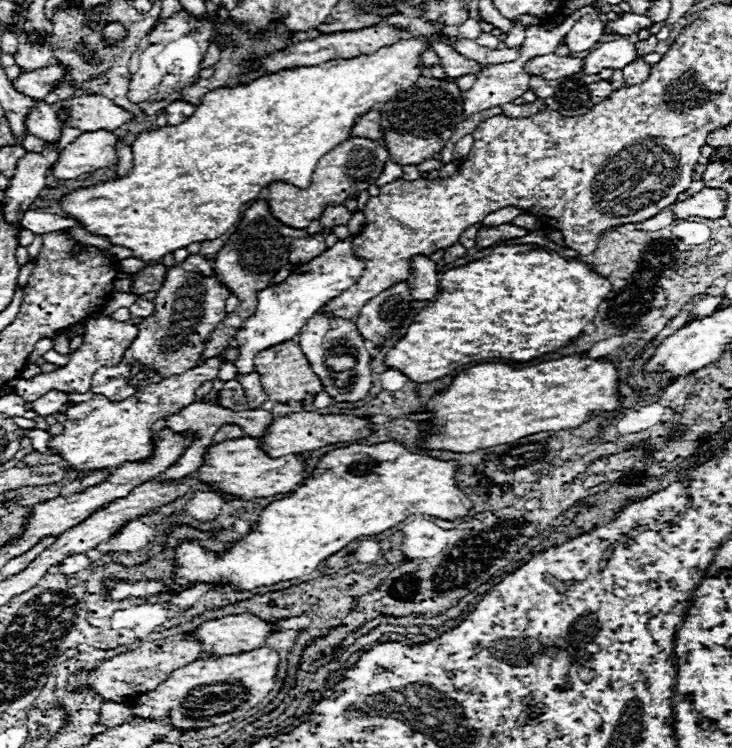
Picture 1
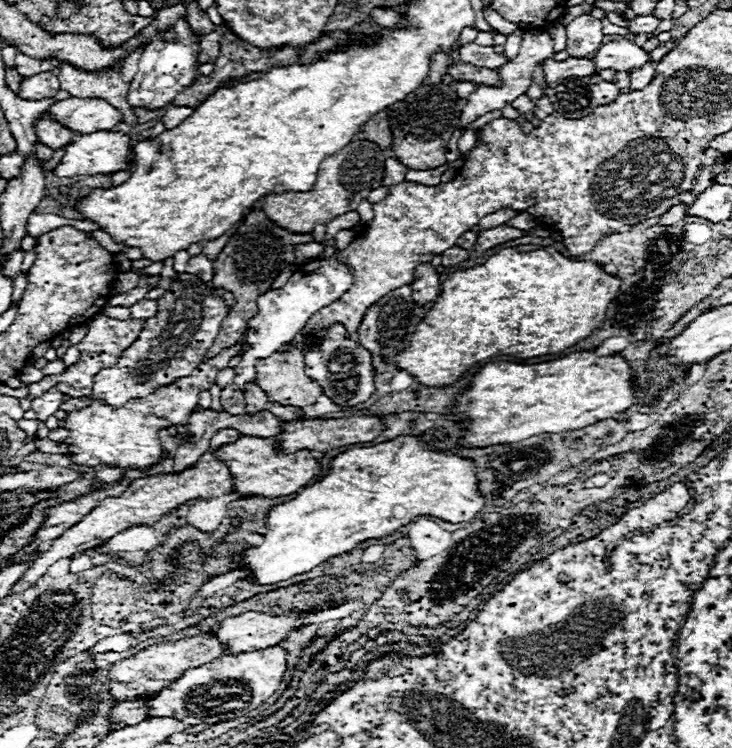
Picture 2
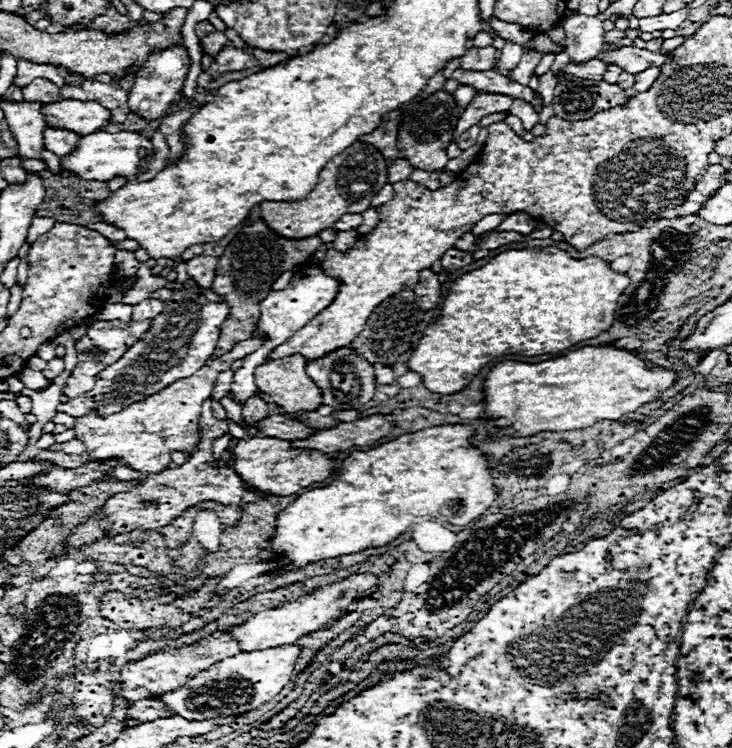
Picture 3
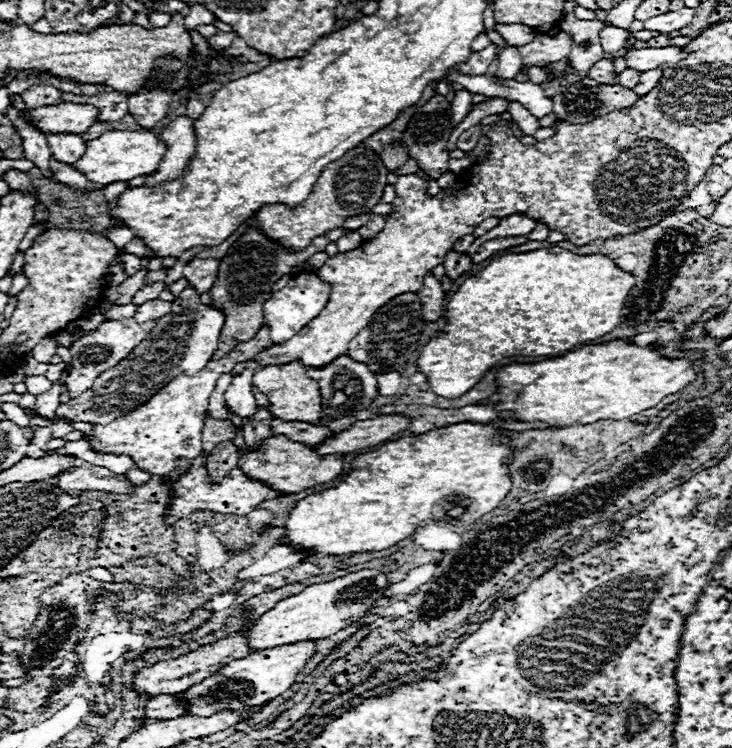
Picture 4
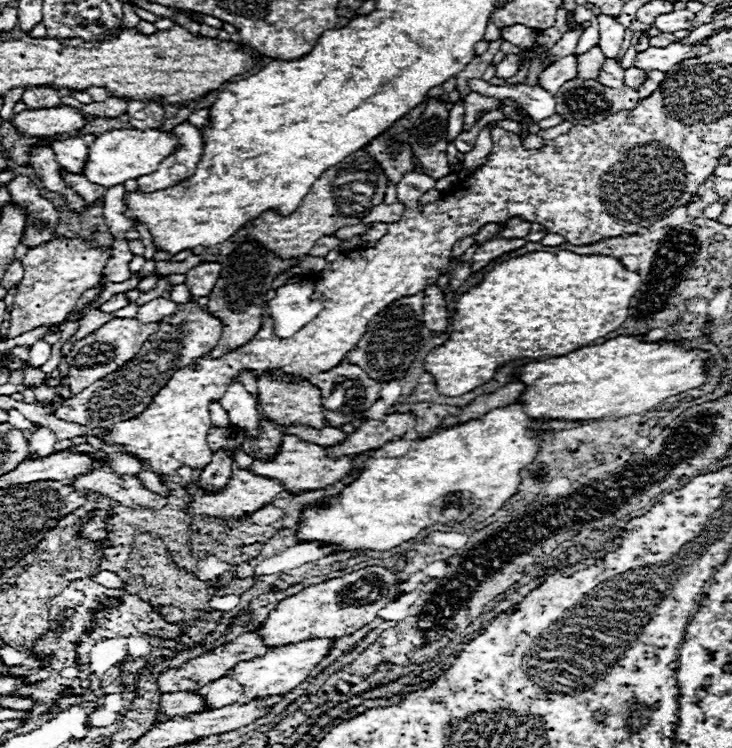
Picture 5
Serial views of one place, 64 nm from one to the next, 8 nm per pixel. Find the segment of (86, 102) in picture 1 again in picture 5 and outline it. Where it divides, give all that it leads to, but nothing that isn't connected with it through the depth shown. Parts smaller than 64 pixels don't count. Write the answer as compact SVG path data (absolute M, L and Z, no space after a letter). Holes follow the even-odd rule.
M72 106L24 110L14 116L12 124L24 136L56 136L72 134L84 128L86 116L82 110Z

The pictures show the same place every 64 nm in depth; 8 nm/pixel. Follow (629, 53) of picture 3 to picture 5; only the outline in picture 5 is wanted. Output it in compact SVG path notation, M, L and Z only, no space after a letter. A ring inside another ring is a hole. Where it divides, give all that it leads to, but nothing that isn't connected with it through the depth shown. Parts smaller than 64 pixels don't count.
M668 44L666 48L648 48L644 52L638 52L634 58L636 68L648 68L648 70L660 70L668 72L672 66L676 66L682 60L688 60L692 56L702 56L708 52L708 46L692 46L692 44Z

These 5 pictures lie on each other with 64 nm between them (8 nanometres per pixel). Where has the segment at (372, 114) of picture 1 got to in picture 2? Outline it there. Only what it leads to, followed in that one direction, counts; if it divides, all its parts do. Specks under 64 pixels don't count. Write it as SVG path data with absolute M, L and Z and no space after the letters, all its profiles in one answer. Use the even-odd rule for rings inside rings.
M386 112L372 116L372 120L368 120L368 124L364 124L364 128L356 132L356 138L370 140L370 142L378 144L380 148L390 148L392 132L390 132L390 126L386 120Z

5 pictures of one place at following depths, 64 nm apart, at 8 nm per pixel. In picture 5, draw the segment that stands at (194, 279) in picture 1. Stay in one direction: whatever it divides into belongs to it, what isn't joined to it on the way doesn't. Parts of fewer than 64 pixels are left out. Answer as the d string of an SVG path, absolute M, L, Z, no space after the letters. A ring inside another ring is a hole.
M190 296L186 304L176 306L176 316L166 316L164 320L160 320L160 330L142 344L140 352L132 360L128 360L128 364L122 364L116 372L100 378L78 396L66 400L54 414L60 416L60 420L84 424L90 428L108 428L114 422L134 418L148 408L152 396L156 396L156 392L164 388L164 384L176 370L208 356L208 352L218 344L220 334L222 322L216 316L208 314L208 310L200 308L196 298Z

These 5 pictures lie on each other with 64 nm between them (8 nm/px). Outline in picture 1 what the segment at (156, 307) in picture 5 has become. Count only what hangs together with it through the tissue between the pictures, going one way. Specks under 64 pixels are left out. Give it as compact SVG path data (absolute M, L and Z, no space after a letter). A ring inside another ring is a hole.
M138 298L138 300L130 306L130 314L132 314L134 318L146 318L146 316L152 316L152 312L154 312L154 304L152 304L150 300Z

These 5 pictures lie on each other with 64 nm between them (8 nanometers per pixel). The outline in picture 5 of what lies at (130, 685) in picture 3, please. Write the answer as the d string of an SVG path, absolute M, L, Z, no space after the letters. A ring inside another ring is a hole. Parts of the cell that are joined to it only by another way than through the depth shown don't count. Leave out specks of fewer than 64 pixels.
M248 632L248 634L242 634L240 638L236 638L234 642L226 642L226 644L222 644L222 646L210 650L210 652L204 652L198 658L192 658L192 660L184 662L178 668L166 668L166 670L162 670L158 674L158 678L156 678L156 684L158 684L158 690L160 692L196 690L196 688L208 684L210 680L216 680L216 678L224 676L228 672L228 668L232 668L234 664L244 662L244 660L252 660L256 656L264 656L264 652L268 652L268 646L264 646L262 638L256 632Z

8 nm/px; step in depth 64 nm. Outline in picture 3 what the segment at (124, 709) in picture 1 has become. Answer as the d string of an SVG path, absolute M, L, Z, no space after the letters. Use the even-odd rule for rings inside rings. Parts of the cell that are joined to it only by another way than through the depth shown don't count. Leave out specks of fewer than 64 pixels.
M144 698L128 706L128 714L124 722L134 722L134 720L144 722L144 720L156 720L160 716L174 716L174 712L166 710L158 698Z

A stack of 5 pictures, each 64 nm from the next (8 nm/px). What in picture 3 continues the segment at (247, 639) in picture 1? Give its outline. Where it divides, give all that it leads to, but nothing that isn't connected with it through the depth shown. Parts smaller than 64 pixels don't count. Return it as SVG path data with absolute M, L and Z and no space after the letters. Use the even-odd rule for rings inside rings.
M356 574L356 576L346 578L344 582L336 582L332 586L318 588L310 596L302 596L302 598L298 598L294 602L286 602L284 606L252 614L242 624L232 626L226 632L240 644L242 652L294 644L300 636L316 632L320 626L330 626L334 620L342 618L342 614L340 614L342 608L346 608L348 604L352 604L352 602L356 602L360 598L366 598L370 592L374 592L374 588L376 588L376 576L372 576L372 574Z

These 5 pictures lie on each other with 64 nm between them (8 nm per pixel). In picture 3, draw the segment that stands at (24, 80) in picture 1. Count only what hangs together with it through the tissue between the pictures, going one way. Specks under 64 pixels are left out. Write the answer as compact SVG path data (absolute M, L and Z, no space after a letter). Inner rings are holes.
M32 80L32 84L28 84L28 88L22 88L22 96L26 102L44 102L44 104L50 104L50 102L56 102L58 100L58 94L60 94L60 88L56 84L52 84L50 80Z

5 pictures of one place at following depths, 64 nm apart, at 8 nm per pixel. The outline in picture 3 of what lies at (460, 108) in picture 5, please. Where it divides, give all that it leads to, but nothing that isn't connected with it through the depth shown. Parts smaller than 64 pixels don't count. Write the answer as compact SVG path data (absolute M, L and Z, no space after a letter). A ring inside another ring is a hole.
M460 84L456 90L454 90L454 100L458 102L460 108L464 108L468 104L468 100L472 100L476 96L476 90L472 86L466 86L466 84Z

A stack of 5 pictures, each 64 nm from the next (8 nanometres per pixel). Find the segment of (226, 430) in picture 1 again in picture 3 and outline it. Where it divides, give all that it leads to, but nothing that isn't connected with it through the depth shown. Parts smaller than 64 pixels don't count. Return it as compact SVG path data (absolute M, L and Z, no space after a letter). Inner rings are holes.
M224 434L224 436L220 436L220 438L216 438L214 442L212 442L212 452L214 452L214 458L222 458L224 456L224 452L230 448L230 446L236 446L236 438L232 436L232 434Z

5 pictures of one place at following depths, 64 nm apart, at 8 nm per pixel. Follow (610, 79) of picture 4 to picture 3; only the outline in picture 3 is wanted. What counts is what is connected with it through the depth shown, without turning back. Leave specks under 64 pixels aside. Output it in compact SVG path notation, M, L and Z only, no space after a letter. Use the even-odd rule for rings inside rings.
M590 60L590 62L584 62L584 64L576 64L576 62L570 62L564 70L560 70L560 76L580 76L580 78L592 78L592 80L600 80L602 74L604 74L606 66L602 60Z

